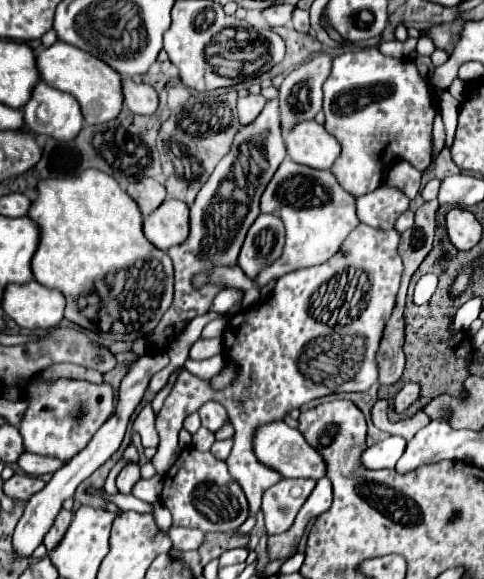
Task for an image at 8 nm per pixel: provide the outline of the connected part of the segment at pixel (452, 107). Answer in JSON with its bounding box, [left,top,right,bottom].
[438,92,458,149]

